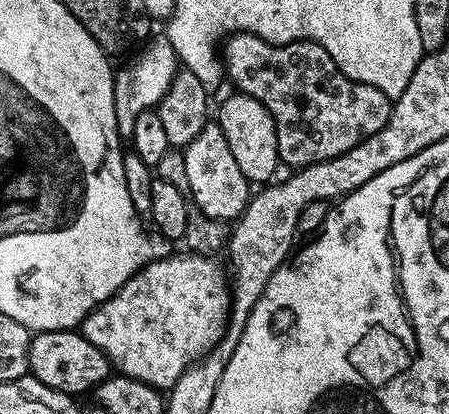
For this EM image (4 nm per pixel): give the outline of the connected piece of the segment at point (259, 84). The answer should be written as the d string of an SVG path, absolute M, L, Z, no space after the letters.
M240 31L233 37L225 40L224 46L220 51L220 58L224 64L225 78L230 80L241 94L247 95L248 97L256 97L256 101L260 101L260 105L264 105L264 109L268 109L268 113L272 113L272 121L276 125L278 157L285 166L287 163L290 169L316 165L320 161L328 161L332 157L340 157L344 153L348 153L348 149L352 149L356 145L360 145L368 137L372 137L372 133L380 133L380 129L384 129L384 125L390 120L392 100L384 93L380 93L380 89L376 89L372 85L364 85L355 79L350 79L338 68L336 61L332 61L332 57L328 57L325 49L315 43L307 43L305 41L296 43L269 43L260 37L249 35L246 31Z

